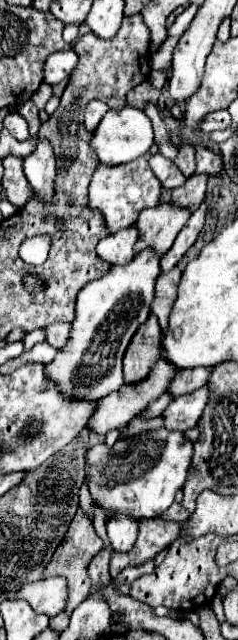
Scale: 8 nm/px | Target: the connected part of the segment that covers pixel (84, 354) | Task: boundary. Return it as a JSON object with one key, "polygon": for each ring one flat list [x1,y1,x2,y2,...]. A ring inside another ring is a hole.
{"polygon":[[144,249,132,263,114,265,104,277,80,289,70,339,58,355,44,365,46,379,58,383,58,391,62,391,66,399,98,401,122,387,122,357,130,339,150,315,154,283,160,275,158,263,160,257,156,257,152,249]]}

